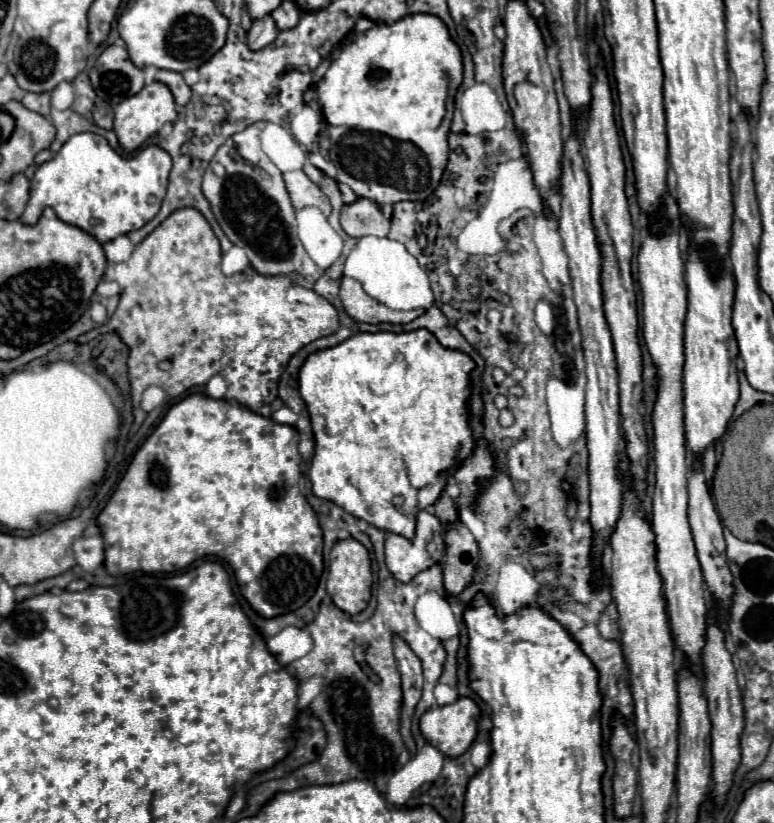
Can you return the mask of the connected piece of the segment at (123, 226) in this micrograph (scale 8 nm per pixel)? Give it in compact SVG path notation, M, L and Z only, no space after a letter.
M74 134L52 160L40 164L36 170L30 200L20 220L24 224L36 224L42 210L50 206L62 222L82 228L104 244L120 234L142 228L158 214L166 194L170 168L170 154L156 144L138 150L136 156L124 158L100 134Z

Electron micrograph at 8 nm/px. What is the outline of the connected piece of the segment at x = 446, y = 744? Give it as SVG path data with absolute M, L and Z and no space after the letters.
M472 698L434 706L420 718L420 730L446 756L462 756L478 736L480 708Z

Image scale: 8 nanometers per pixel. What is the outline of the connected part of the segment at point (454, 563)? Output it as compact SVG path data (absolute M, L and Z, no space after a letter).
M460 520L456 524L458 530L446 532L444 590L450 596L458 596L472 584L480 562L480 552L474 536Z

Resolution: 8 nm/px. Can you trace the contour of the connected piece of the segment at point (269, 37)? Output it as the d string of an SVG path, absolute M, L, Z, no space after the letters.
M270 14L262 16L262 18L256 18L252 22L252 28L248 30L248 46L252 50L260 50L264 46L268 46L278 34L278 28L274 24L274 20L270 18Z

